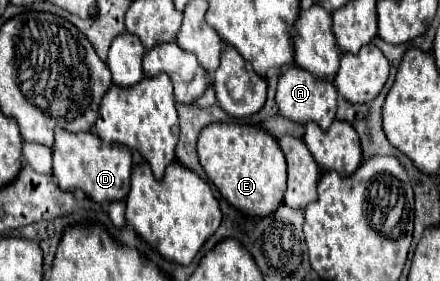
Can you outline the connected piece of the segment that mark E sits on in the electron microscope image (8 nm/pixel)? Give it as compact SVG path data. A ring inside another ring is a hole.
M211 124L197 142L199 162L223 198L249 216L267 216L281 202L287 184L287 162L279 142L259 126Z

